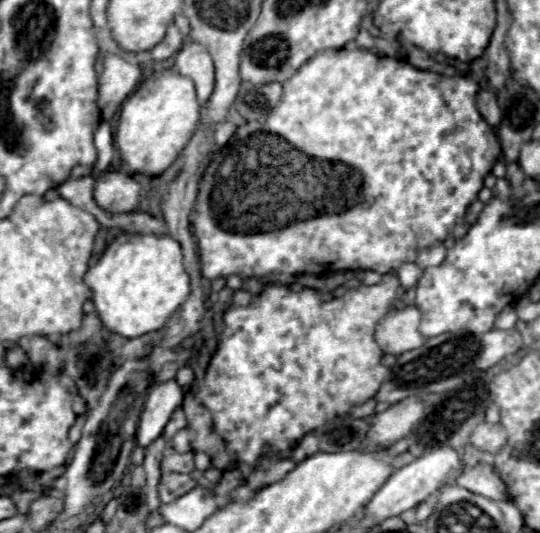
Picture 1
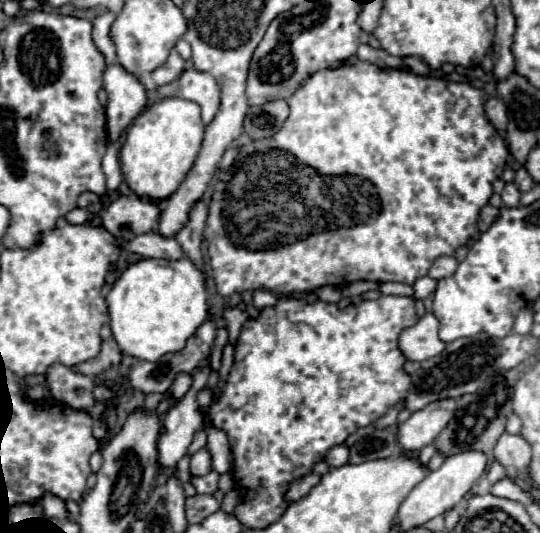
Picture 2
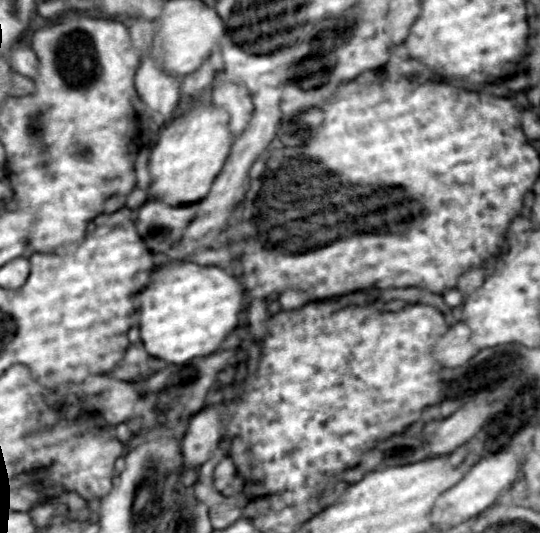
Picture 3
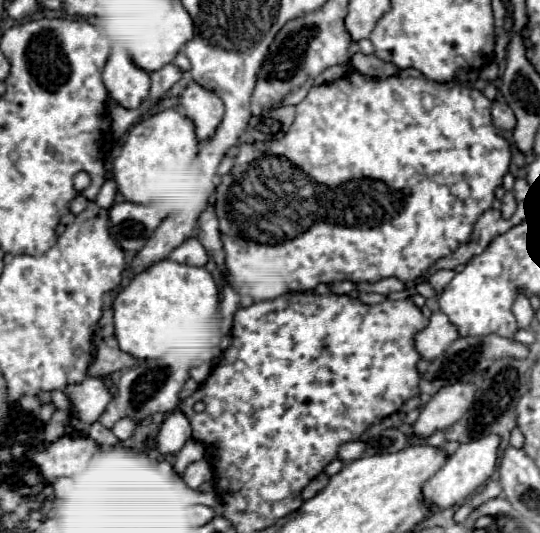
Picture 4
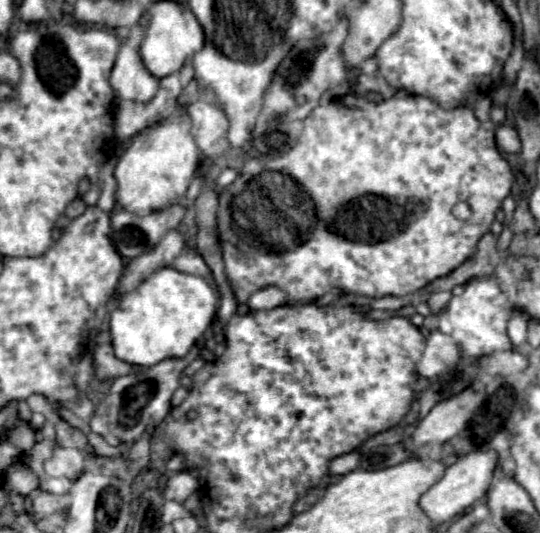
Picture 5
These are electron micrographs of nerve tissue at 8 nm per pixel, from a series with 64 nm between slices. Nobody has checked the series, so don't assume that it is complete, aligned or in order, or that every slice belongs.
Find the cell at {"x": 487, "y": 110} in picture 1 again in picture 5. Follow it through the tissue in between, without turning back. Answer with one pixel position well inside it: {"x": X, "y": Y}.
{"x": 508, "y": 140}

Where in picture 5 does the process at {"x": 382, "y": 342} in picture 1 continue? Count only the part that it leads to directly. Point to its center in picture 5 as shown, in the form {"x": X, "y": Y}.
{"x": 442, "y": 354}

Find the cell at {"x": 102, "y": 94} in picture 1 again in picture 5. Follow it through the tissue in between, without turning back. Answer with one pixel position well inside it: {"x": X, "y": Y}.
{"x": 134, "y": 82}

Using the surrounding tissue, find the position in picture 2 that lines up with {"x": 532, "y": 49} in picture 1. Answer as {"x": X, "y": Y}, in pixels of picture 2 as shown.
{"x": 534, "y": 51}

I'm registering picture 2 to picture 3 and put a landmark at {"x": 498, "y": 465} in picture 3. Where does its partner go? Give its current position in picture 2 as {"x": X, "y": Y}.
{"x": 473, "y": 455}

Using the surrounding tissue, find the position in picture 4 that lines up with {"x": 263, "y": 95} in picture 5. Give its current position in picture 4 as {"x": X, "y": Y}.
{"x": 258, "y": 83}

